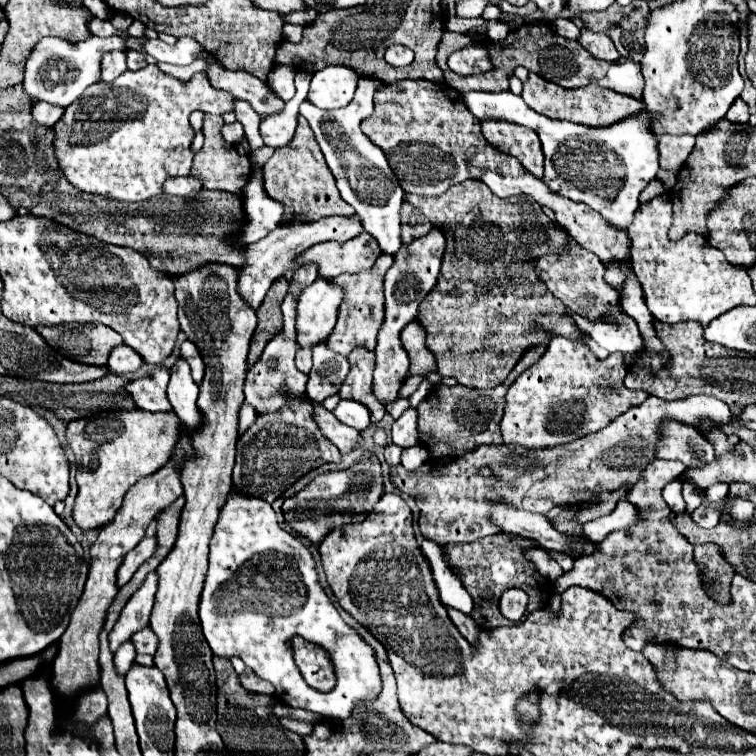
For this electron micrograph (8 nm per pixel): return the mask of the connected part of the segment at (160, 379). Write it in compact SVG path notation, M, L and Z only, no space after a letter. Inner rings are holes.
M159 365L153 371L149 371L145 377L129 381L125 385L125 391L139 409L171 411L171 403L165 393L167 383L169 383L169 369Z

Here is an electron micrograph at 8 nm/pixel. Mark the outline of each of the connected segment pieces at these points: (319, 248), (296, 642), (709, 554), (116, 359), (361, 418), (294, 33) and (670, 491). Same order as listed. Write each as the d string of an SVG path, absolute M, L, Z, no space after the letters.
M367 233L357 235L345 243L327 241L317 243L299 255L297 263L315 263L319 267L319 277L333 279L341 273L359 273L371 269L375 259L381 255L379 245Z
M299 637L293 639L293 649L303 679L319 691L331 691L335 687L335 671L327 651Z
M713 543L695 547L695 561L699 563L699 571L703 571L703 585L707 587L707 595L715 599L715 603L731 603L731 595L727 587L731 585L733 567L723 559L721 551Z
M119 345L113 347L109 353L109 361L107 367L115 373L129 373L129 371L137 371L143 365L143 359L127 345Z
M343 399L333 413L343 425L349 425L359 432L365 431L371 426L369 409L357 401Z
M285 24L283 26L283 36L286 37L288 41L297 43L302 39L304 27L297 24Z
M677 479L665 485L665 489L663 489L663 499L665 499L665 503L669 505L669 509L671 509L673 513L683 513L683 511L685 511L685 501L683 501L683 497L681 497L681 483L679 483Z

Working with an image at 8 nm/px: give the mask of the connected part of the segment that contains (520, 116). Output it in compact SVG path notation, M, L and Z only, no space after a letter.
M471 91L463 95L467 109L477 119L503 119L533 129L545 153L543 183L557 195L579 201L599 211L615 227L627 229L639 207L639 195L659 171L657 137L651 131L651 115L647 111L623 119L611 127L585 127L567 121L553 121L533 111L521 97L511 91L485 93Z

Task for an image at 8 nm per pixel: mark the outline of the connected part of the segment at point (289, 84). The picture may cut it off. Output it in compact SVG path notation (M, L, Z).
M275 65L268 74L267 83L285 102L295 94L296 69L288 65Z

